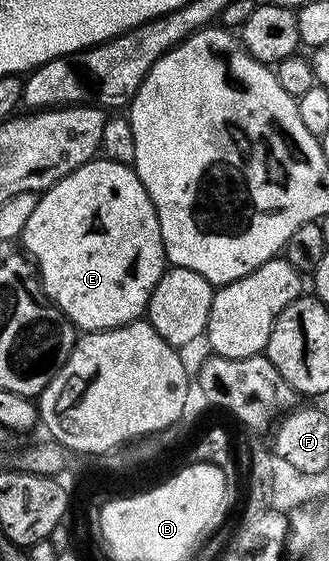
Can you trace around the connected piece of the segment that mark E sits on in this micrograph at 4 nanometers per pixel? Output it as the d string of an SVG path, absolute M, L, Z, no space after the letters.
M94 159L88 161L83 167L71 171L44 190L39 196L38 206L35 207L35 211L32 212L31 217L27 220L26 226L23 227L19 238L19 245L22 245L20 248L31 258L39 274L39 285L43 290L44 296L64 313L66 319L71 324L76 325L78 330L85 333L103 332L107 329L119 328L122 325L131 324L132 321L138 320L148 310L151 291L155 291L155 283L159 283L159 279L164 275L167 268L165 248L163 247L157 212L147 195L147 191L143 187L143 183L137 178L137 170L130 167L126 162L125 166L121 161L101 160Z

